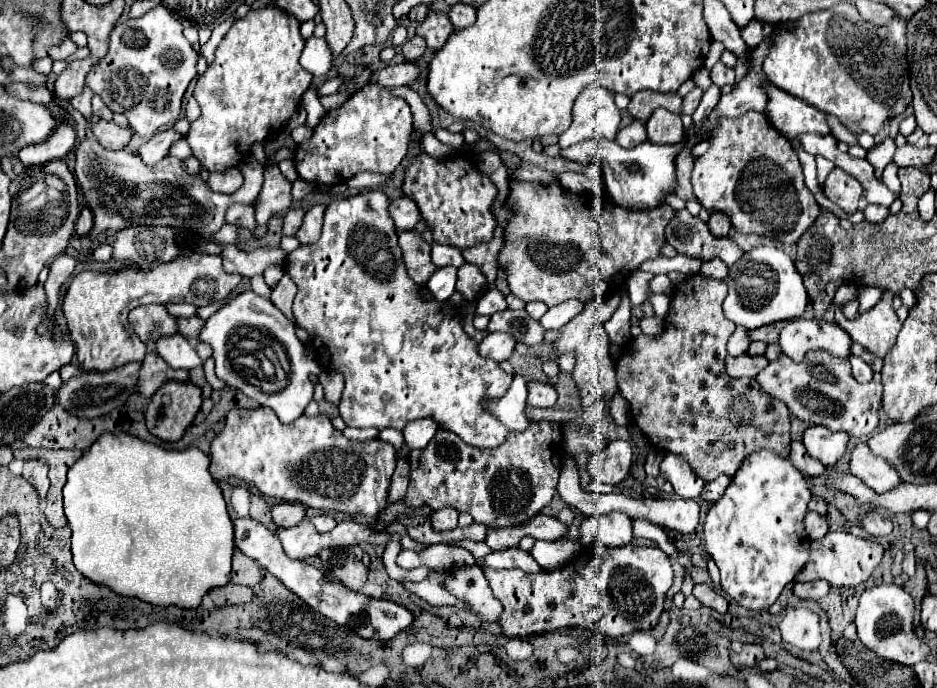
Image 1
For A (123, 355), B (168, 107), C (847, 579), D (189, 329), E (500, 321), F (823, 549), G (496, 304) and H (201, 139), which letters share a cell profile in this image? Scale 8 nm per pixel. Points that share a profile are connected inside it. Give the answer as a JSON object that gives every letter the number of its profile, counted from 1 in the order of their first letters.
{"A":1,"B":2,"C":3,"D":4,"E":5,"F":3,"G":6,"H":7}

